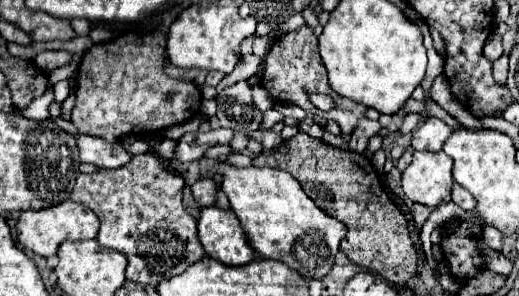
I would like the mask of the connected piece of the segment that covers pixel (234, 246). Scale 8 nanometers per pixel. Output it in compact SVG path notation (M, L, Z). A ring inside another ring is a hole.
M207 206L199 216L199 240L207 256L227 264L243 266L255 258L247 234L235 212Z

